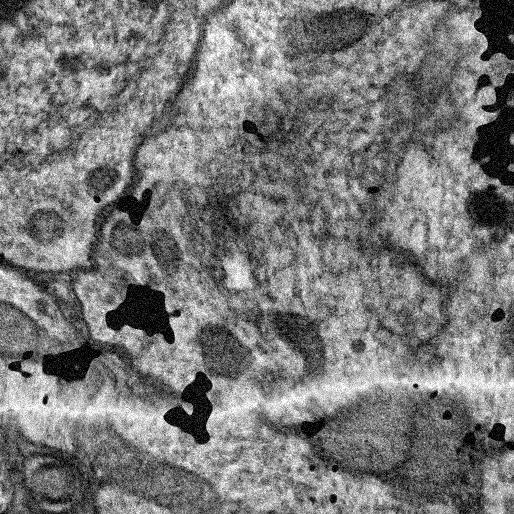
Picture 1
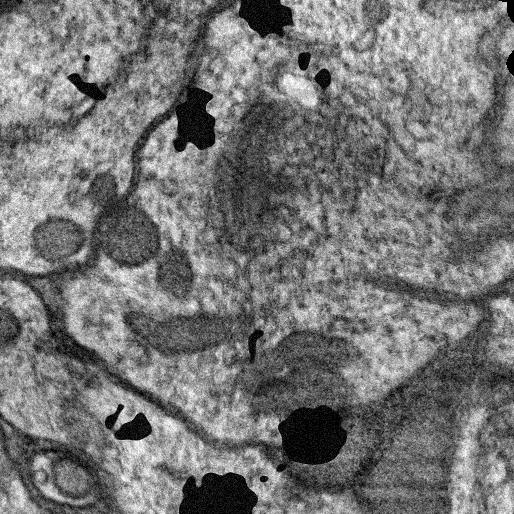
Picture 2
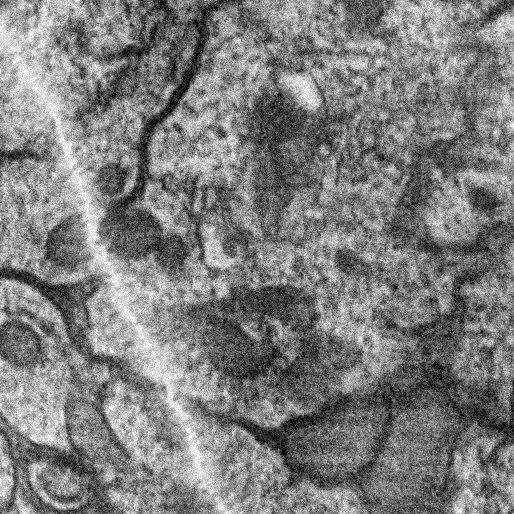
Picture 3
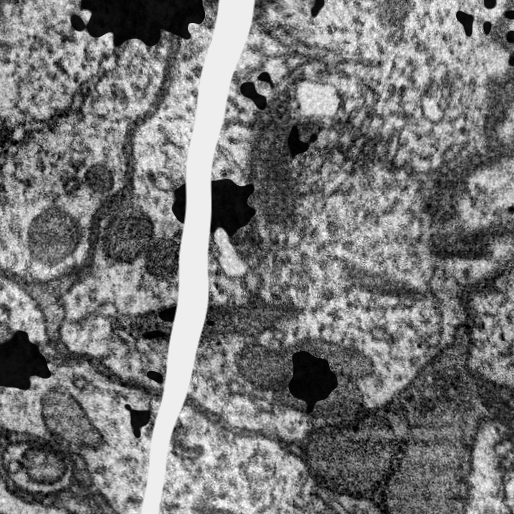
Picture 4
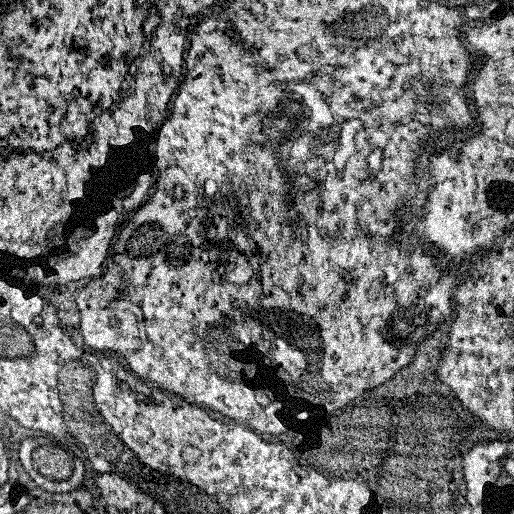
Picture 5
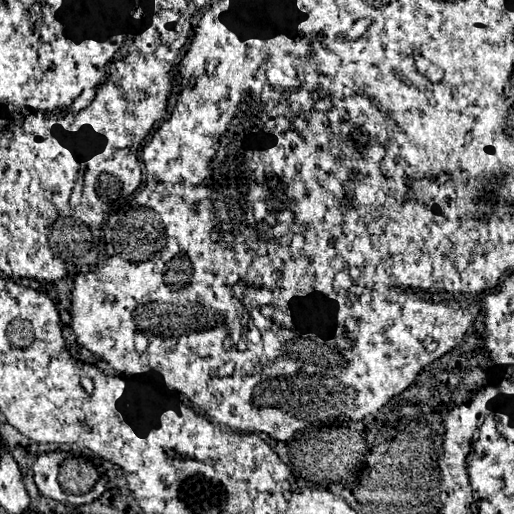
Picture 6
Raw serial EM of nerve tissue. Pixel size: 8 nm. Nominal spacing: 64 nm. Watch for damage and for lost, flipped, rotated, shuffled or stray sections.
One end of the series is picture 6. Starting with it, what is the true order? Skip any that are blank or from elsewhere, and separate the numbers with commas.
6, 2, 4, 3, 5, 1

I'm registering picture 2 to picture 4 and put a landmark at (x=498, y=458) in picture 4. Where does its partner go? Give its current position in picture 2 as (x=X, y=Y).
(x=486, y=447)

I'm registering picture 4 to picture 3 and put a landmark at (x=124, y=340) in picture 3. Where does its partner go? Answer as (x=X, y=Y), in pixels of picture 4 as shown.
(x=102, y=338)

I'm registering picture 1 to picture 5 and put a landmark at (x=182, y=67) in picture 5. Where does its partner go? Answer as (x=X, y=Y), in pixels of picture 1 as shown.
(x=191, y=59)

